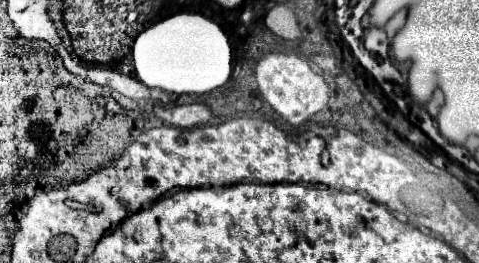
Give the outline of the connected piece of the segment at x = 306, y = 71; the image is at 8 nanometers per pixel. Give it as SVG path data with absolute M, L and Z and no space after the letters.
M268 53L256 63L256 81L260 95L268 101L268 105L282 115L290 125L298 127L308 117L322 111L330 97L330 87L302 57L286 55L286 53Z

